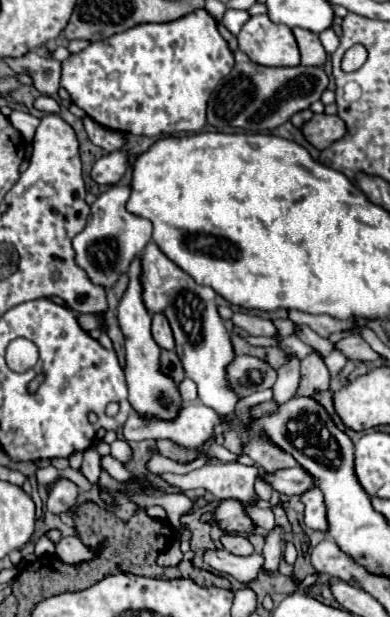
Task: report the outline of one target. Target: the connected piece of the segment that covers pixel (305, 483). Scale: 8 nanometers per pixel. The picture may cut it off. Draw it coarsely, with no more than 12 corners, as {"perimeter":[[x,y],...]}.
{"perimeter":[[303,466],[263,472],[261,480],[287,496],[315,488]]}

